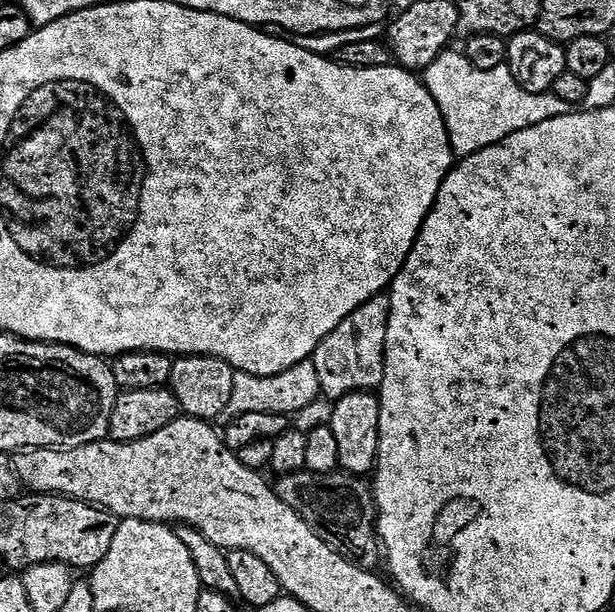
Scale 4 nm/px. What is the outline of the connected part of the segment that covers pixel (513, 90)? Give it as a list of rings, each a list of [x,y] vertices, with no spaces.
[[[455,51],[440,54],[423,71],[421,79],[429,94],[433,94],[441,118],[445,118],[451,151],[456,157],[472,156],[477,150],[485,150],[485,146],[509,138],[509,134],[517,134],[517,130],[572,112],[573,106],[561,102],[552,92],[529,94],[529,90],[521,90],[506,64],[497,66],[497,70],[477,70],[462,51]]]

